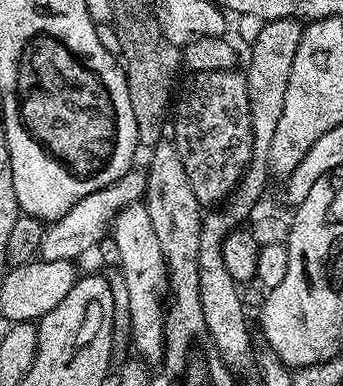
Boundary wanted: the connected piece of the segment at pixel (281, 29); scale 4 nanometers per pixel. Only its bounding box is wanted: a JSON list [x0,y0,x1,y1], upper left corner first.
[197,19,304,369]

